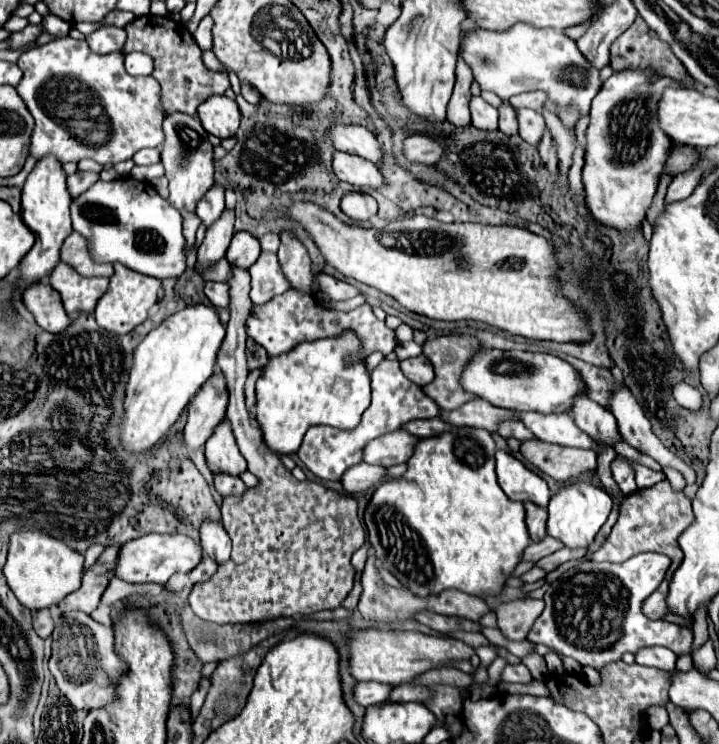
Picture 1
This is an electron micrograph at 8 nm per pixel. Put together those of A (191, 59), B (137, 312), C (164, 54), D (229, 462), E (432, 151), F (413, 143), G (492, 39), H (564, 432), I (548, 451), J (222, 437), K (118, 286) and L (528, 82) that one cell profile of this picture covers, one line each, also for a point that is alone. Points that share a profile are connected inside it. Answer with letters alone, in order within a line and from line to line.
A C
B K
D J
E F
G L
H
I

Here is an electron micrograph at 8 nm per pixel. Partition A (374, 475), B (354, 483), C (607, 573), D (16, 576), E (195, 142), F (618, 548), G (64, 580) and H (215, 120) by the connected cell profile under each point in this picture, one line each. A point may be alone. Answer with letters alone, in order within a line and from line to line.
A B
C
D G
E
F
H

